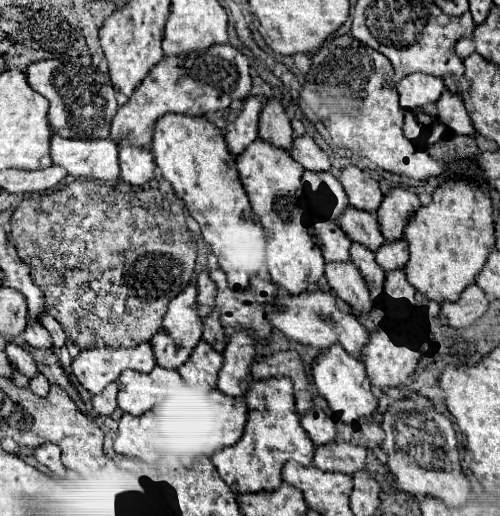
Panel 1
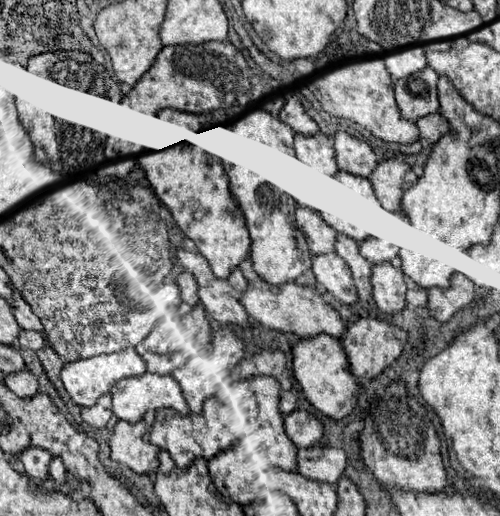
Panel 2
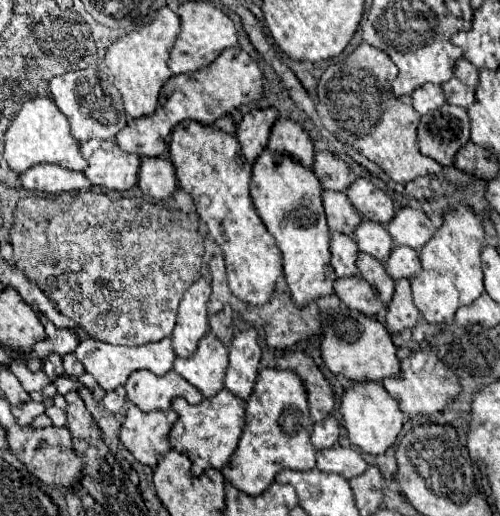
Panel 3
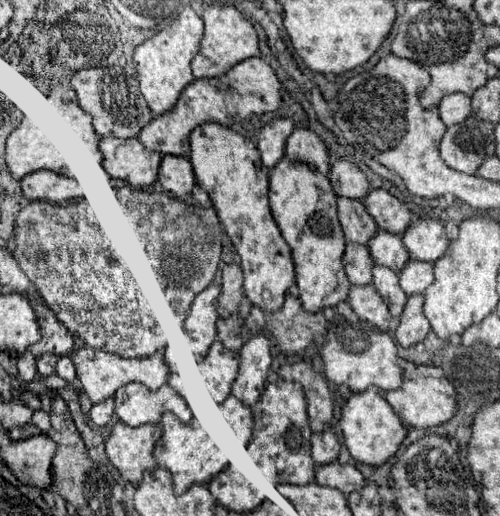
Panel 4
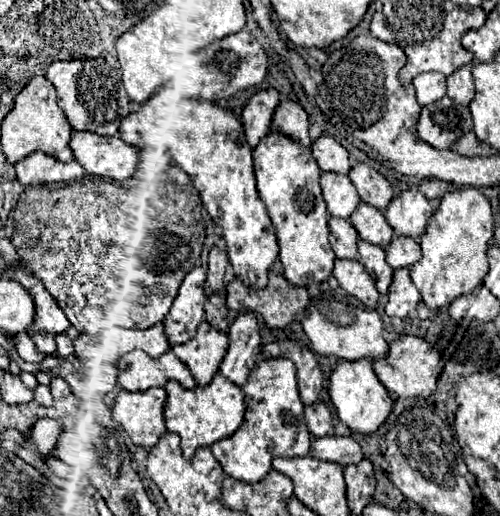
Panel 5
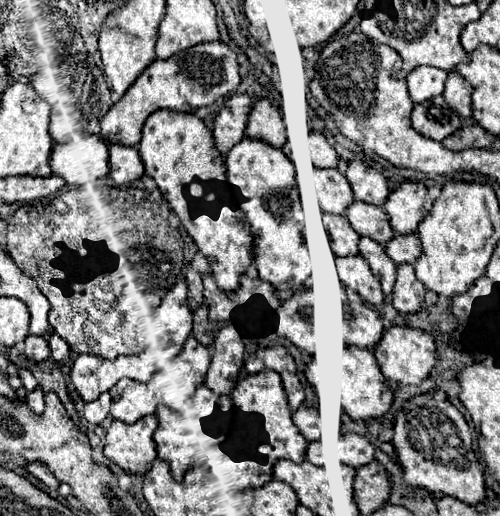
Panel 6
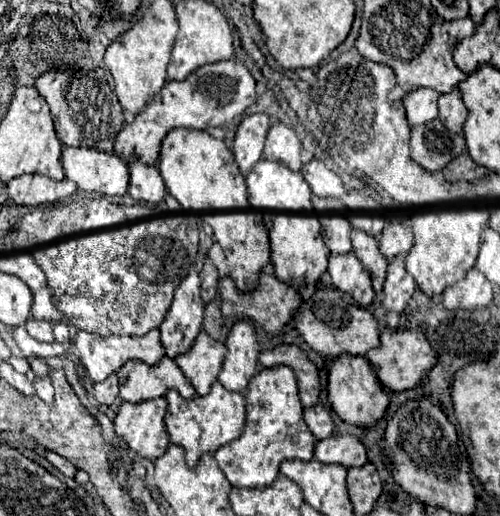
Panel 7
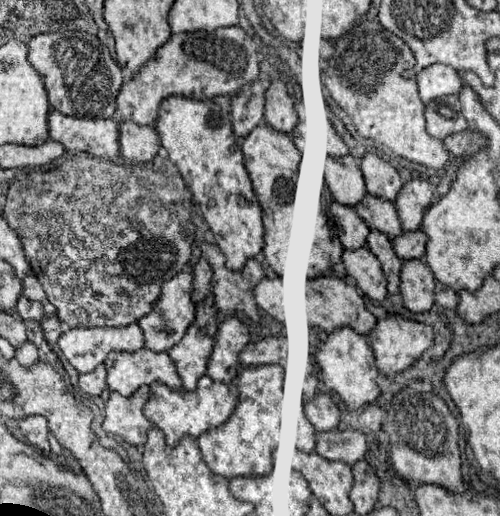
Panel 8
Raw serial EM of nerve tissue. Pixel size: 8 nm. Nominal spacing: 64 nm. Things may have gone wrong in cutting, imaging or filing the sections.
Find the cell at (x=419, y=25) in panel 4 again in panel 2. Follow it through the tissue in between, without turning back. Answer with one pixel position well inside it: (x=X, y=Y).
(x=419, y=33)

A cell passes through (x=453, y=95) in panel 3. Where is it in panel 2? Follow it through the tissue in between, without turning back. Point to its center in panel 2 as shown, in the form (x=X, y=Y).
(x=459, y=203)

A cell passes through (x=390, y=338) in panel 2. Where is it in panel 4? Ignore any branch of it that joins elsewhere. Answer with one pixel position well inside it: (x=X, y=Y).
(x=427, y=399)

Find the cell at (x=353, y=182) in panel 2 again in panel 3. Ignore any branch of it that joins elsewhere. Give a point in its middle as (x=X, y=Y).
(x=372, y=238)

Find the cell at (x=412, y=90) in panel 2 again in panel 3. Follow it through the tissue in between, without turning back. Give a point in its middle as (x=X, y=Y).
(x=442, y=132)

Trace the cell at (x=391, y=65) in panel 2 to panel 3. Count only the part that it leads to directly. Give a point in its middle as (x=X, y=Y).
(x=428, y=98)

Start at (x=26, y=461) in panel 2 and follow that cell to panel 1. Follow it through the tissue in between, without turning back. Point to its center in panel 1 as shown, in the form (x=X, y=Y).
(x=49, y=455)

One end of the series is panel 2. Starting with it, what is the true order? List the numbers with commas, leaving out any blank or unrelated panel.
2, 8, 1, 6, 7, 5, 4, 3

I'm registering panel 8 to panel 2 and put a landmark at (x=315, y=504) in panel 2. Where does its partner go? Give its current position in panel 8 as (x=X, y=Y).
(x=329, y=485)

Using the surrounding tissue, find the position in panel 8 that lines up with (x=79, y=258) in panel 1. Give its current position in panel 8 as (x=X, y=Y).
(x=75, y=236)

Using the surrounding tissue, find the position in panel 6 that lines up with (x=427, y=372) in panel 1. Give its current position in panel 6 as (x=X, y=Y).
(x=437, y=363)

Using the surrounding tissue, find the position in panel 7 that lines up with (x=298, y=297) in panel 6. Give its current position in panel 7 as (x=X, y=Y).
(x=311, y=293)

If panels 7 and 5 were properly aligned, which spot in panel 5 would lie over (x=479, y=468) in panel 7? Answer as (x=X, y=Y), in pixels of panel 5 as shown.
(x=474, y=470)

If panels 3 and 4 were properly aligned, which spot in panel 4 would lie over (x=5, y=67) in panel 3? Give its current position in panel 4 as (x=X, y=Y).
(x=35, y=59)

